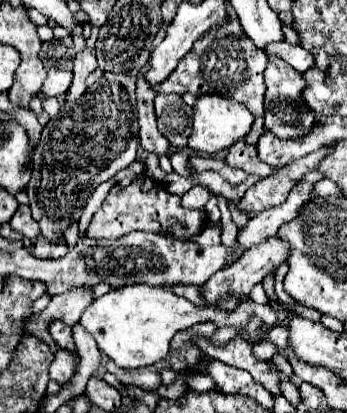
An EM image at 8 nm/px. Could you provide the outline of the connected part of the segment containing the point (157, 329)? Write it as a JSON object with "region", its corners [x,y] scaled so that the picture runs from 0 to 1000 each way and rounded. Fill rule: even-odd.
{"region":[[[369,690],[329,700],[305,709],[300,719],[277,724],[236,763],[231,787],[277,821],[294,855],[305,855],[340,889],[375,893],[375,889],[427,889],[467,869],[478,869],[496,816],[565,787],[571,777],[617,777],[628,792],[640,787],[674,787],[674,777],[709,777],[720,758],[755,768],[767,787],[795,787],[795,758],[778,738],[744,738],[726,724],[686,738],[674,758],[634,758],[611,743],[571,748],[559,734],[548,734],[530,719],[501,714],[490,700],[473,695],[432,695],[432,690]]]}

